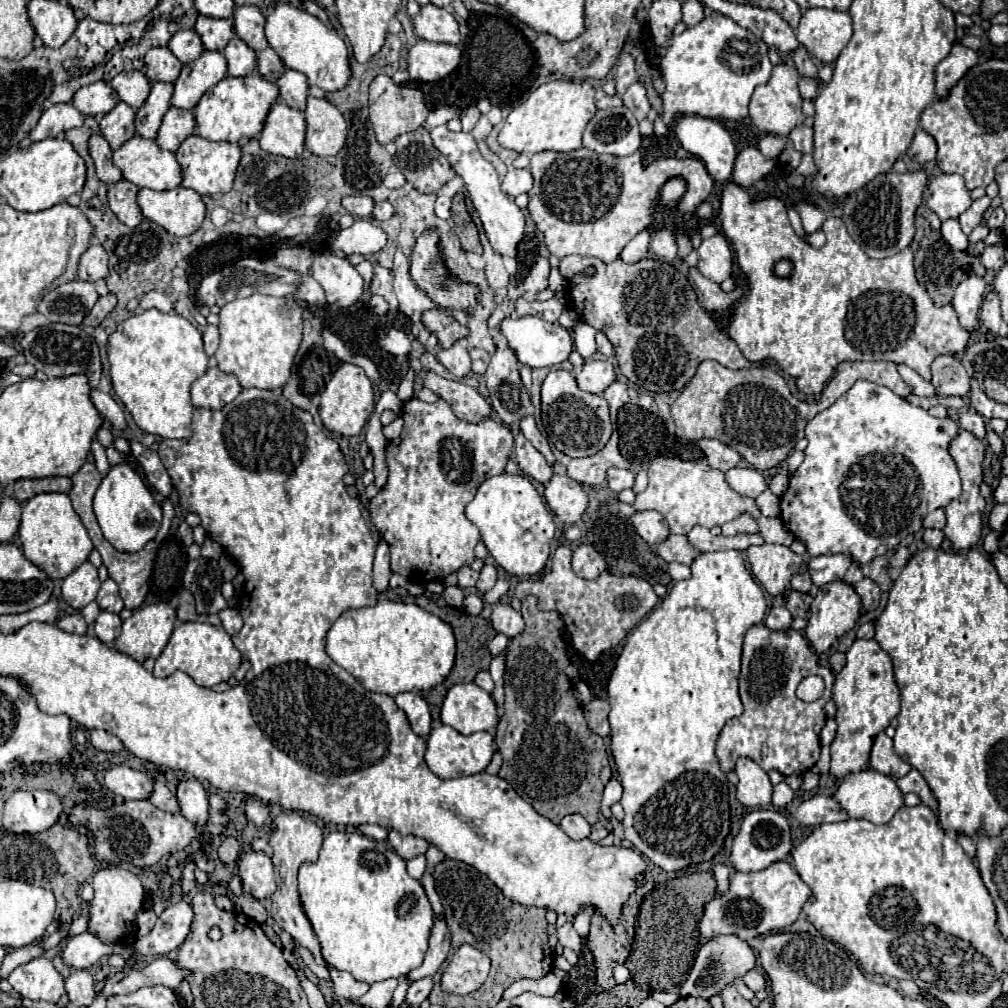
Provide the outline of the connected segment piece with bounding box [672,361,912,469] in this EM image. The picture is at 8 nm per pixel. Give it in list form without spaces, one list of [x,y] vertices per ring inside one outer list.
[[[702,361],[690,385],[680,393],[672,405],[672,417],[676,421],[676,435],[684,439],[718,439],[738,451],[756,469],[772,469],[784,461],[794,445],[804,437],[806,423],[835,403],[858,379],[866,379],[892,389],[900,397],[912,395],[908,385],[896,371],[894,363],[884,361],[845,361],[828,382],[821,397],[812,403],[798,401],[782,375],[768,367],[748,367],[732,371],[718,361]]]

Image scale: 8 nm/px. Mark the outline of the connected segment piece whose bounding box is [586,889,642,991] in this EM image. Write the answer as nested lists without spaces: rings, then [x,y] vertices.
[[[636,889],[630,899],[624,903],[622,907],[622,917],[616,925],[610,925],[604,915],[600,911],[594,913],[592,917],[592,923],[590,923],[590,933],[586,937],[586,943],[588,943],[588,949],[592,951],[594,955],[594,965],[596,965],[596,983],[604,989],[604,991],[610,991],[616,987],[616,981],[612,977],[612,969],[616,963],[622,963],[626,961],[626,957],[630,955],[630,945],[632,945],[632,939],[634,939],[634,923],[636,923],[636,917],[638,917],[638,907],[640,907],[640,901],[642,901],[642,891]]]

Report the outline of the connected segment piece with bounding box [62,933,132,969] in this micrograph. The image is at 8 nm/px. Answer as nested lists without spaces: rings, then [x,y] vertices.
[[[82,933],[72,939],[68,939],[64,951],[62,951],[62,961],[70,969],[88,969],[94,965],[102,955],[112,955],[118,953],[122,957],[132,957],[132,949],[124,945],[106,945],[92,933]]]

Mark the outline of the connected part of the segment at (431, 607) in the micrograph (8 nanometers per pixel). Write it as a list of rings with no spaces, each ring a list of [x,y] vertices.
[[[424,595],[416,597],[416,603],[418,603],[422,609],[426,609],[426,611],[438,615],[442,621],[446,621],[446,623],[452,627],[454,637],[456,637],[456,661],[454,661],[454,667],[452,667],[450,675],[448,675],[440,685],[436,685],[434,689],[430,689],[430,691],[424,693],[424,699],[426,699],[428,705],[430,705],[432,725],[436,727],[436,725],[440,725],[440,707],[442,707],[442,701],[444,701],[448,689],[450,689],[452,685],[458,685],[458,683],[470,683],[470,681],[474,681],[476,673],[490,669],[492,657],[490,657],[490,653],[488,653],[486,647],[488,647],[488,643],[494,639],[496,631],[492,629],[492,625],[490,625],[484,617],[480,617],[480,615],[478,615],[478,617],[470,617],[470,615],[466,615],[464,611],[454,609],[454,607],[438,607],[438,605],[434,605],[432,599],[428,599],[428,597],[424,597]]]

